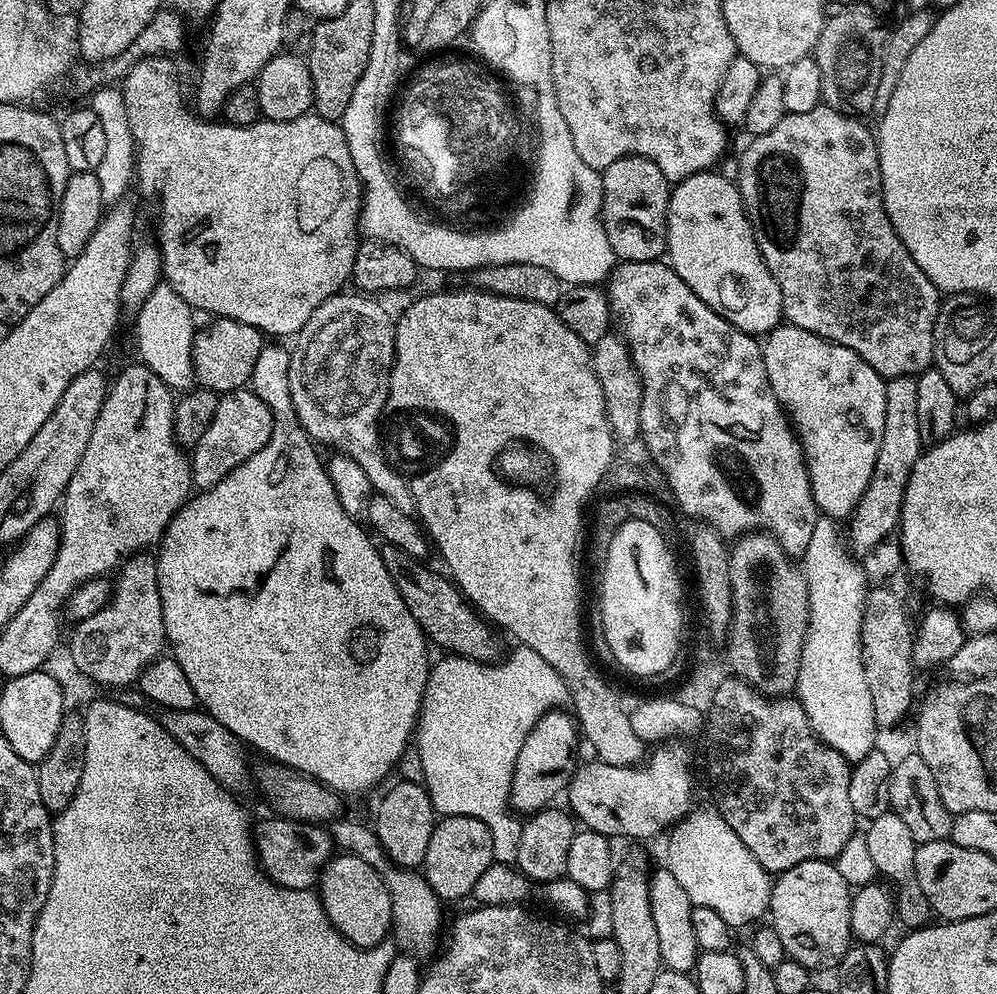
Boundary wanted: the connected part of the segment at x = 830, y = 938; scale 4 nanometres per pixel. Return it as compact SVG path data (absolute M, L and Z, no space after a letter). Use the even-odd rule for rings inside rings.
M831 860L802 862L779 873L772 885L770 926L778 930L785 953L809 970L835 969L854 940L850 930L852 893Z

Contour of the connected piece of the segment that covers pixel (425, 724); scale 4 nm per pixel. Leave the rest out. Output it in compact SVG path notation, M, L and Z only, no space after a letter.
M523 646L507 660L495 664L480 664L464 656L445 655L428 669L426 694L420 707L420 719L414 733L414 752L420 755L420 768L424 771L422 783L430 794L430 802L441 817L465 816L486 822L493 841L497 845L515 845L520 837L521 821L512 807L512 775L518 750L526 742L526 734L547 712L559 709L569 699L566 682L534 650Z

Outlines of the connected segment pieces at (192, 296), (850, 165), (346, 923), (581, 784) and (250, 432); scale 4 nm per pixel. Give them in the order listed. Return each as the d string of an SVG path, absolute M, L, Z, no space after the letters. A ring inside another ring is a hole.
M167 55L148 56L138 61L122 81L130 131L136 142L134 184L136 188L140 187L142 195L157 196L160 199L160 229L157 230L155 239L164 263L163 279L197 313L209 312L209 317L212 318L246 322L246 326L254 326L268 338L295 337L302 330L302 326L306 326L310 314L314 314L314 310L318 310L322 302L337 295L343 289L340 287L349 283L352 274L358 247L356 236L360 232L362 189L358 170L354 170L354 158L350 158L346 134L337 121L324 120L315 114L286 122L261 118L246 126L205 118L193 111L189 105L189 109L184 105L184 96L180 93L180 76L176 73L174 61L176 60Z
M821 106L814 110L806 110L806 114L787 113L770 134L753 136L747 142L748 149L740 156L740 180L738 187L740 196L744 199L744 208L748 211L748 220L758 242L758 250L770 270L774 274L774 282L782 290L782 306L784 307L783 319L787 323L798 326L802 330L810 330L810 334L818 334L838 346L846 346L858 354L882 377L893 376L919 376L928 371L934 364L934 326L938 318L938 310L942 303L942 294L922 274L918 262L910 258L910 250L902 246L902 238L894 230L890 218L886 214L884 205L884 187L880 173L880 155L876 149L876 137L873 129L864 125L863 119L847 116L838 110Z
M333 855L320 874L318 895L333 926L359 948L373 948L392 932L392 903L384 877L362 858Z
M680 742L661 743L657 747L660 749L639 766L581 763L566 789L567 807L587 831L609 838L629 836L632 840L648 840L663 828L671 829L688 815L688 791L692 788L688 752L676 743Z
M242 387L236 392L225 392L220 396L214 422L210 422L206 434L198 438L195 448L191 449L192 483L203 490L218 486L230 470L242 466L250 454L267 448L272 433L272 409L262 402L259 394Z

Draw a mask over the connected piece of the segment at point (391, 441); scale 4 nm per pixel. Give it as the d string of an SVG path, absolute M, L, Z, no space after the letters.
M389 396L384 403L380 427L386 430L388 464L394 470L394 474L407 480L411 495L416 493L416 480L424 480L424 476L440 472L440 468L444 468L444 464L452 460L456 444L460 444L456 420L452 420L448 412L440 412L440 408L424 408L424 404L392 404Z

